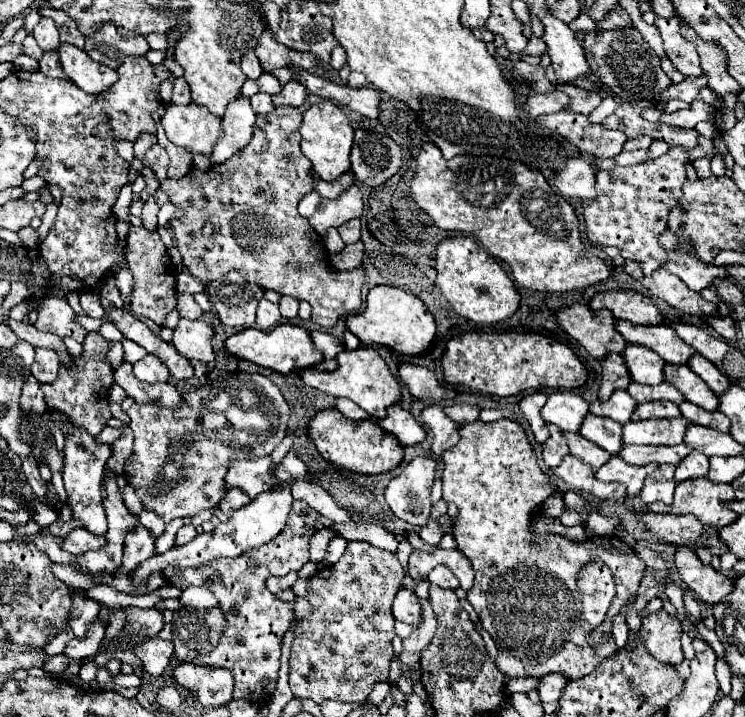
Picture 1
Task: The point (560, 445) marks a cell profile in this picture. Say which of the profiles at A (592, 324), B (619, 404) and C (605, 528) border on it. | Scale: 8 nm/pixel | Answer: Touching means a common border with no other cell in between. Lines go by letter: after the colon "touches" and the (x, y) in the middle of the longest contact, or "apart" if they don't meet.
A: apart
B: apart
C: apart

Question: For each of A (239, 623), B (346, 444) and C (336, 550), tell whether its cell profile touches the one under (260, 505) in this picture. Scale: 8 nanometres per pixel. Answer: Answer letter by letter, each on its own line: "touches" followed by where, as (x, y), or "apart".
A: touches (242, 552)
B: apart
C: apart

